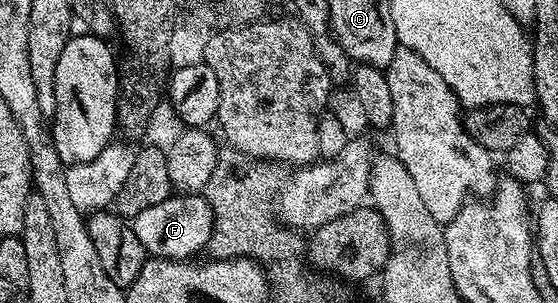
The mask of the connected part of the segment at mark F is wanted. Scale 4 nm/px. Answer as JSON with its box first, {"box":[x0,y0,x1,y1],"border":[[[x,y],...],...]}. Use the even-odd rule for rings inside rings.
{"box":[130,193,215,261],"border":[[[175,193],[171,198],[161,201],[161,205],[149,205],[149,209],[137,213],[137,217],[130,220],[130,224],[133,233],[137,233],[137,241],[145,245],[148,256],[187,261],[206,248],[215,228],[215,218],[202,194]]]}

